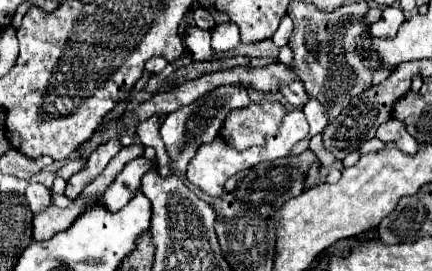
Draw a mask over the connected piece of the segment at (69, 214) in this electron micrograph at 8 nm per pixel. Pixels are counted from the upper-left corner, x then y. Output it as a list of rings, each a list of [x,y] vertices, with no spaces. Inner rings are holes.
[[[96,199],[76,201],[66,209],[50,205],[44,213],[34,217],[34,239],[50,239],[56,231],[64,231],[88,203],[96,203]]]

